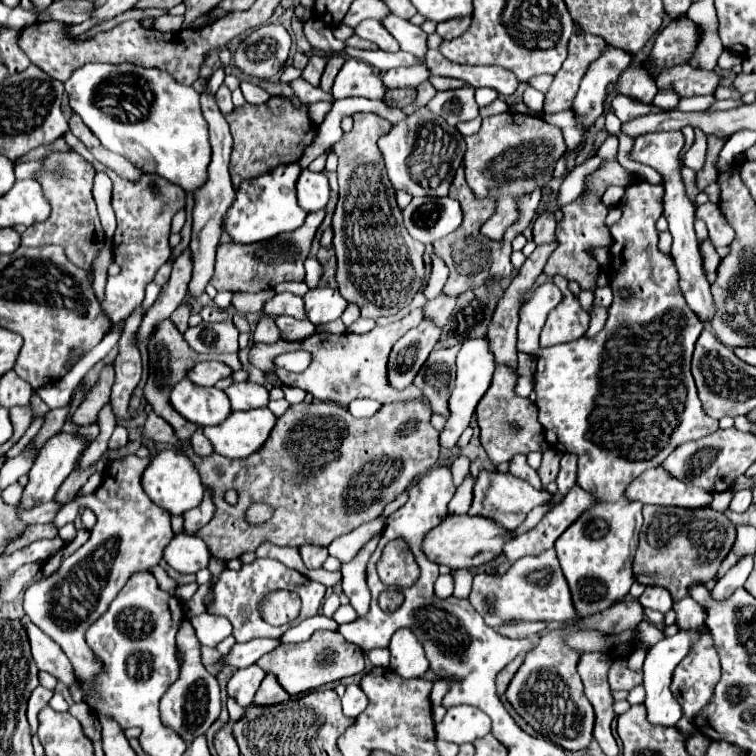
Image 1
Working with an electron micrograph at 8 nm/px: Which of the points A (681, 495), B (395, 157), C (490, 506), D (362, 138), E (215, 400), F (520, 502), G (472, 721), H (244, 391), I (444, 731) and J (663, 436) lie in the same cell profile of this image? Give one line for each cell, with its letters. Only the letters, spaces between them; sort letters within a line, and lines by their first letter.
A
B
C F
D
E
G I
H
J

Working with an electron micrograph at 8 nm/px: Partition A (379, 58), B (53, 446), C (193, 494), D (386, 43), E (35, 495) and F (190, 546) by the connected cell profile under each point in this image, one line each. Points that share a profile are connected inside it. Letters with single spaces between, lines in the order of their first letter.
A
B E
C
D
F

